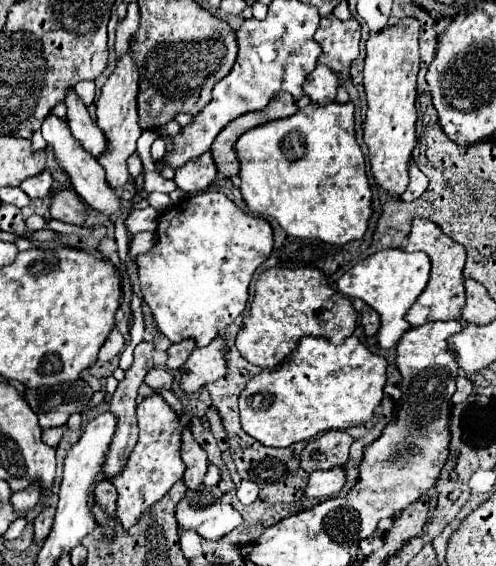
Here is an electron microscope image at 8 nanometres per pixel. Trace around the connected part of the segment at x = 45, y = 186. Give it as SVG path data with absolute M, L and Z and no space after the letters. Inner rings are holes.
M41 171L39 175L31 177L31 179L25 179L21 183L21 189L31 197L31 199L41 199L45 195L49 195L49 189L53 185L53 179L51 179L51 173L49 171Z

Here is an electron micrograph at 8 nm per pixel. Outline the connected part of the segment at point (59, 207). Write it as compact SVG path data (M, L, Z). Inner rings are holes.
M57 191L51 197L51 205L49 205L51 217L65 221L65 223L75 223L81 225L85 221L85 207L79 199L79 195L75 191Z

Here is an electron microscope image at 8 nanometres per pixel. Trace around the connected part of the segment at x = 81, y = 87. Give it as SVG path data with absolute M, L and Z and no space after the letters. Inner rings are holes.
M81 81L75 85L77 95L85 101L85 105L91 105L95 99L95 83L93 81Z

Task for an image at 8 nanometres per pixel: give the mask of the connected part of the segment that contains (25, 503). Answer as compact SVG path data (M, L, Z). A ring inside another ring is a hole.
M31 485L27 487L25 491L19 491L19 493L13 493L11 497L11 505L17 513L27 513L31 511L35 505L39 503L39 489L37 485Z

